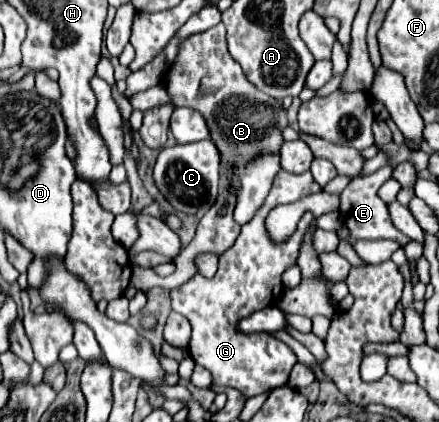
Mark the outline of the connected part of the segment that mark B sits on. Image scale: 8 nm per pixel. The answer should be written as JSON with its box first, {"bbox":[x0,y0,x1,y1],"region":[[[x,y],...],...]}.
{"bbox":[165,29,289,171],"region":[[[207,29],[179,43],[179,53],[167,69],[165,89],[177,107],[199,111],[209,127],[209,137],[219,149],[223,171],[243,171],[247,163],[269,153],[277,155],[283,145],[283,129],[289,127],[287,111],[281,101],[253,87],[239,63],[229,55],[225,29]]]}

